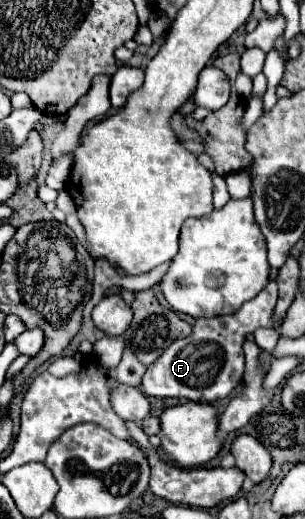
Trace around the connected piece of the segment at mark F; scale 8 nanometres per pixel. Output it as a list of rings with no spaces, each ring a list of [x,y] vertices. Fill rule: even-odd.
[[[269,281],[265,289],[247,301],[237,313],[197,319],[193,333],[175,341],[155,363],[151,363],[143,375],[141,391],[153,397],[177,397],[199,403],[213,403],[227,397],[241,383],[245,371],[243,343],[249,333],[259,327],[273,327],[271,315],[277,301],[277,283]]]

